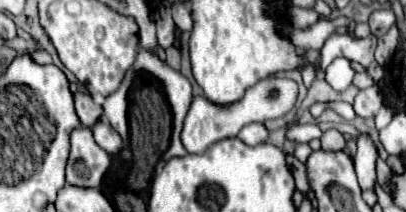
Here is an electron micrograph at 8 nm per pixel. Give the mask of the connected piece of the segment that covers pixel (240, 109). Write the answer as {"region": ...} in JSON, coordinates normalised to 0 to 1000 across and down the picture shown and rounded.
{"region":[[[658,363],[643,373],[638,392],[628,392],[618,420],[603,429],[599,467],[559,495],[559,505],[539,505],[525,495],[520,476],[510,476],[505,458],[475,458],[475,486],[456,542],[451,571],[451,618],[446,618],[446,675],[461,703],[461,722],[500,722],[510,712],[525,675],[559,656],[559,646],[579,646],[589,627],[594,599],[623,580],[623,571],[663,571],[677,552],[702,542],[722,486],[732,467],[732,401],[717,373],[682,373],[682,363]]]}

